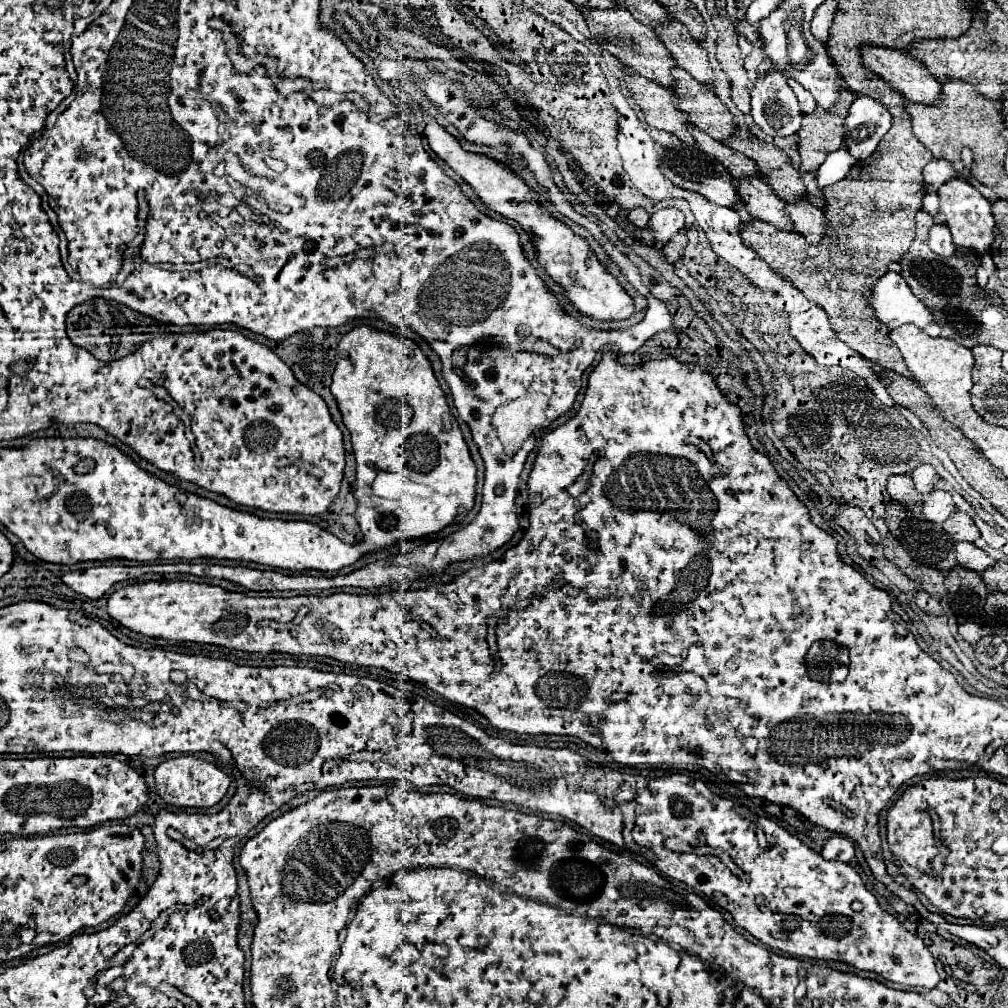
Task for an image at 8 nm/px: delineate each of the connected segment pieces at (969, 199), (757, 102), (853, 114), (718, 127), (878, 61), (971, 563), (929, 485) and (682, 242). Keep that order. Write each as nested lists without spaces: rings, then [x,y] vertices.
[[[949,179],[939,187],[937,195],[939,195],[939,213],[935,215],[935,221],[949,225],[955,245],[971,247],[981,255],[987,253],[993,243],[993,227],[995,227],[991,203],[987,201],[987,197],[983,197],[983,193],[965,179]]]
[[[769,71],[769,73],[761,73],[751,89],[751,115],[755,119],[755,123],[763,129],[763,133],[767,135],[775,135],[775,137],[787,137],[799,131],[801,127],[801,109],[799,109],[799,101],[793,93],[793,89],[787,85],[787,75],[779,73],[779,71]]]
[[[857,97],[851,105],[845,129],[845,147],[855,159],[867,159],[891,127],[889,109],[873,97]]]
[[[675,67],[673,79],[675,79],[673,93],[679,97],[677,107],[689,113],[689,121],[695,127],[699,127],[701,131],[705,131],[707,135],[721,143],[729,137],[735,137],[735,131],[739,129],[735,115],[709,89],[709,85],[699,83],[681,67]]]
[[[863,45],[863,63],[913,103],[941,101],[941,83],[921,61],[893,49]]]
[[[963,541],[955,545],[955,553],[957,553],[957,563],[965,569],[973,569],[977,573],[983,573],[987,567],[995,565],[995,559],[991,559],[983,549],[979,549],[975,543]]]
[[[927,463],[919,465],[919,467],[911,473],[911,477],[913,477],[913,481],[915,481],[915,487],[917,487],[923,495],[931,493],[931,491],[935,489],[935,485],[939,483],[939,479],[941,479],[941,477],[937,475],[935,467],[933,467],[933,465],[927,465]]]
[[[681,229],[675,237],[671,237],[667,241],[667,245],[663,247],[663,253],[665,253],[669,263],[675,263],[683,255],[685,247],[687,247],[687,233],[685,233],[685,229]]]

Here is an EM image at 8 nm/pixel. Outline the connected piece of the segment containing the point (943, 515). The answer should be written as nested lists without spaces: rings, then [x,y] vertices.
[[[935,489],[925,501],[923,501],[923,515],[925,519],[933,521],[933,523],[943,523],[945,519],[949,519],[953,513],[957,511],[953,497],[949,491],[943,489]]]

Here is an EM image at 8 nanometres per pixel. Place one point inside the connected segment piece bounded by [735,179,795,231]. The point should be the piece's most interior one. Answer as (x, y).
(762, 203)

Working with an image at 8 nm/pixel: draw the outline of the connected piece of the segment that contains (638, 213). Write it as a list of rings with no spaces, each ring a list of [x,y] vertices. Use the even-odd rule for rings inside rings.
[[[641,207],[631,209],[629,215],[627,215],[627,219],[629,219],[633,225],[637,225],[637,227],[647,227],[647,223],[649,223],[649,215],[647,215],[647,211],[641,209]]]

